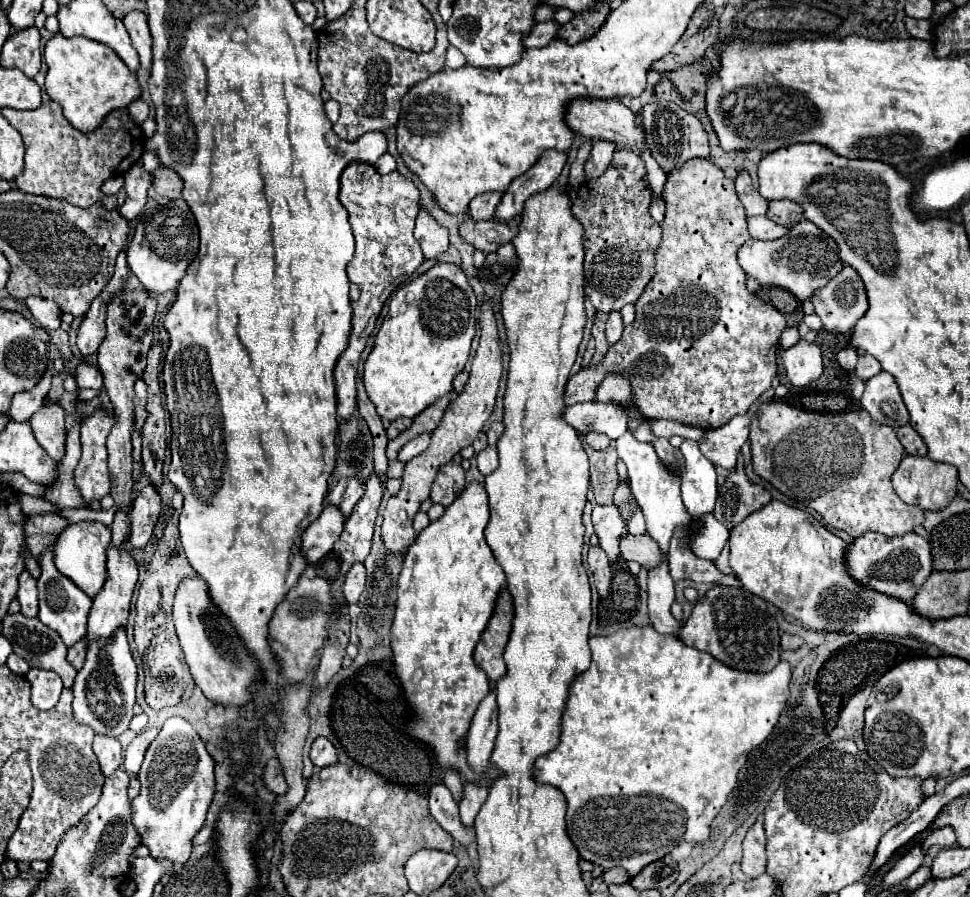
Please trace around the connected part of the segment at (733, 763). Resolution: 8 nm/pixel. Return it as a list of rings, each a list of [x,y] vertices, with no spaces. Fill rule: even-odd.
[[[637,625],[631,629],[619,629],[617,633],[611,633],[607,637],[591,637],[591,667],[589,671],[581,673],[571,689],[569,689],[569,701],[563,715],[563,729],[561,729],[561,743],[553,753],[547,753],[537,759],[535,763],[535,779],[539,783],[557,785],[563,795],[567,797],[567,831],[571,841],[577,845],[581,859],[587,859],[595,865],[601,865],[603,869],[609,867],[625,867],[629,877],[637,875],[645,865],[665,857],[671,853],[681,841],[687,841],[691,845],[701,845],[705,839],[709,839],[709,829],[721,807],[725,805],[729,793],[737,787],[737,777],[741,767],[745,767],[745,761],[749,753],[761,745],[771,729],[777,725],[781,711],[787,707],[789,701],[789,681],[791,681],[791,665],[787,661],[779,661],[769,673],[751,673],[751,671],[739,671],[733,667],[723,665],[713,655],[705,655],[705,651],[699,651],[695,647],[685,645],[675,635],[659,635],[659,631],[653,629],[653,625]]]

